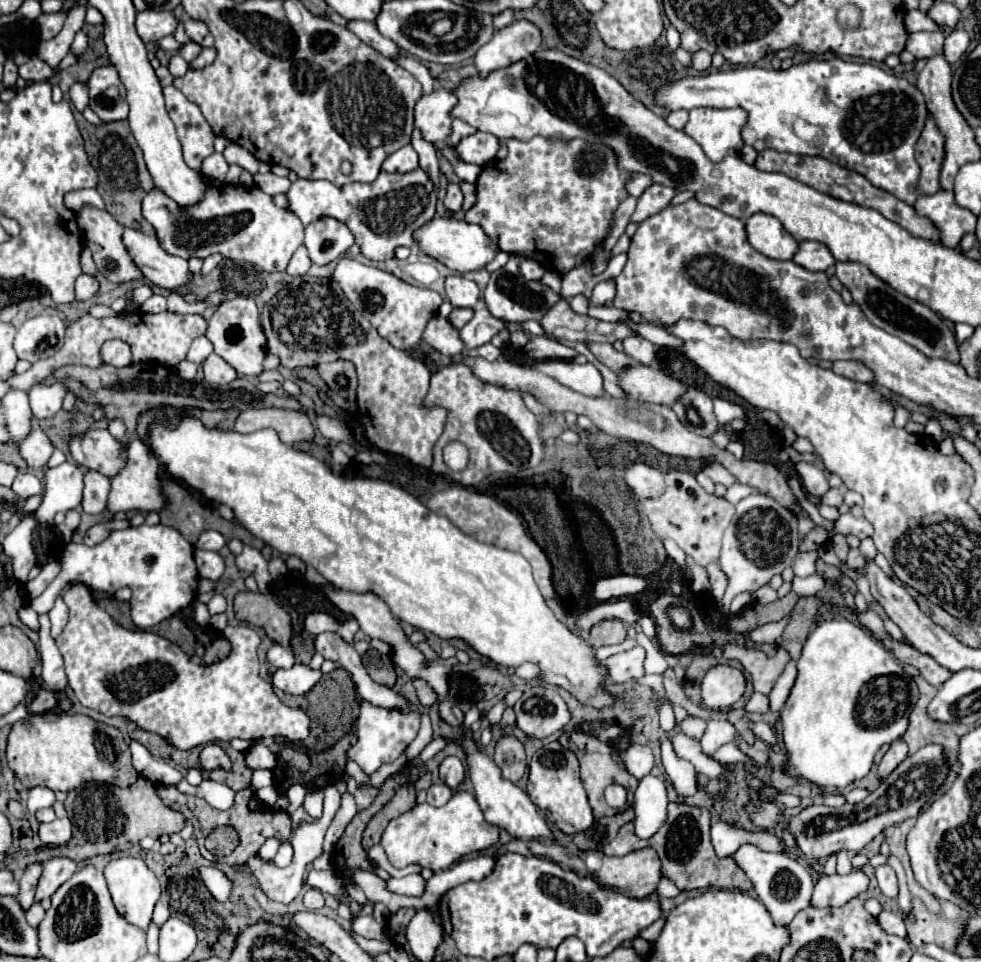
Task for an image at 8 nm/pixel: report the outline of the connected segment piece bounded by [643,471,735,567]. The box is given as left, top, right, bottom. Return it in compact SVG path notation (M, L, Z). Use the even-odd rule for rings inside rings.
M669 471L665 475L665 483L667 491L655 501L643 501L643 509L657 535L673 539L699 565L707 567L713 559L719 559L721 537L735 515L735 507L721 497L705 493L691 473Z

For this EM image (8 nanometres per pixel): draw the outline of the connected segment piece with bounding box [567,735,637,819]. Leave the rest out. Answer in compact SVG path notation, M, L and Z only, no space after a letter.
M567 735L567 739L569 739L569 741L567 741L567 743L569 743L569 749L571 749L571 751L577 755L577 759L579 759L579 765L581 765L581 781L583 781L585 791L587 791L587 795L589 795L589 805L591 805L591 809L593 809L595 819L601 819L601 817L605 817L605 815L617 813L617 811L613 811L613 809L605 803L605 797L603 797L605 787L611 785L611 783L619 783L619 785L623 785L623 787L627 789L627 793L629 793L629 805L631 805L633 791L635 791L635 787L637 787L637 779L627 773L623 761L617 757L617 753L615 753L611 747L607 747L605 743L601 743L599 739L595 739L595 737L587 737L587 735Z

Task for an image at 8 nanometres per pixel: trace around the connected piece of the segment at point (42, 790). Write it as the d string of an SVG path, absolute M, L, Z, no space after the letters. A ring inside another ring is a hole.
M33 787L29 791L29 799L27 799L27 809L31 815L35 815L37 809L41 807L51 807L55 803L55 793L47 787Z

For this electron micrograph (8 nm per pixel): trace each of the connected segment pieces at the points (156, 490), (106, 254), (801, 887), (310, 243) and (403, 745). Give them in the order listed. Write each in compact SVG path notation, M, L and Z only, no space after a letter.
M137 437L131 439L127 449L127 467L122 469L114 479L111 479L111 490L107 507L110 511L143 511L143 513L159 513L165 507L165 495L159 483L159 461L157 457L145 447L145 443Z
M83 205L77 213L77 225L83 233L83 237L87 239L87 245L93 251L93 259L97 263L97 269L113 283L127 283L133 279L139 279L141 273L139 269L135 269L135 265L131 265L131 257L127 257L127 249L123 249L123 227L105 211L105 209L97 209L91 205Z
M741 845L735 851L733 859L743 869L743 873L749 877L749 881L753 883L757 899L767 907L775 925L789 925L791 919L803 907L809 907L813 879L811 879L809 871L793 857L789 857L785 853L767 853L767 851L757 849L755 845Z
M323 217L305 227L305 247L315 265L327 265L347 253L355 243L347 225Z
M361 701L357 709L357 743L347 751L347 757L355 761L367 775L377 771L385 763L393 763L415 739L419 731L419 717L421 713L417 711L415 705L411 705L411 713L405 715L405 713L375 709L373 705L367 705L367 701Z

